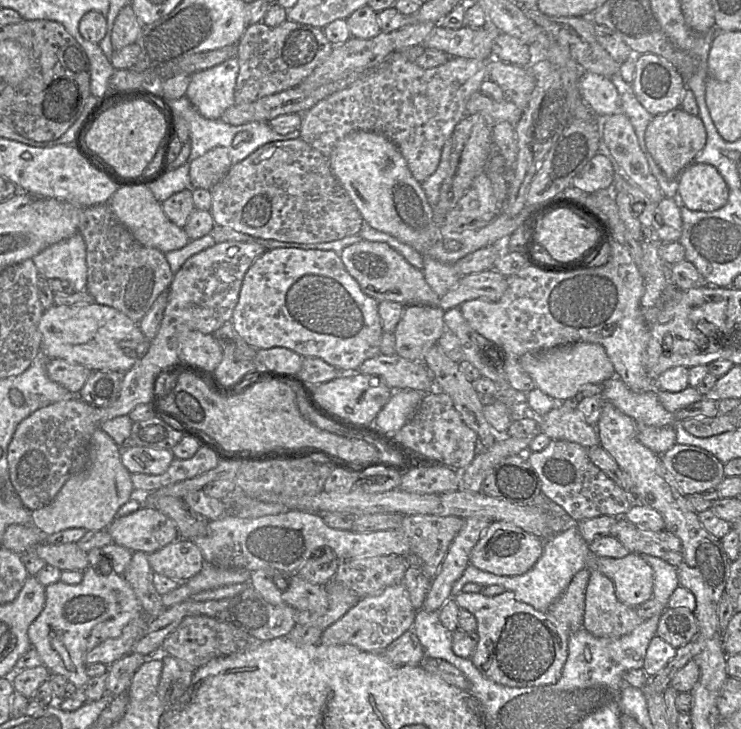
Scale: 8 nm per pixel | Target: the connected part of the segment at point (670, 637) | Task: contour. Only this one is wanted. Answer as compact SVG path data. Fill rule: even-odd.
M666 608L660 615L656 636L675 649L693 641L697 634L695 615L687 608Z

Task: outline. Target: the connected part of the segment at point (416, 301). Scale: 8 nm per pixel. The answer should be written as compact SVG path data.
M361 240L343 249L340 258L349 274L368 296L381 301L406 305L439 306L438 296L426 282L423 271L411 265L401 254L384 242Z

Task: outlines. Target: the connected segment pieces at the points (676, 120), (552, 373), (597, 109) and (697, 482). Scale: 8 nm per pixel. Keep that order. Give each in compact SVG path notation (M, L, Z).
M682 108L653 116L645 132L646 147L668 179L677 178L688 165L693 163L695 157L703 150L706 139L707 133L701 118L685 112Z
M578 342L529 352L521 356L520 364L538 389L559 401L575 397L584 384L602 384L616 376L605 349L595 343Z
M585 72L579 89L583 101L600 118L604 119L621 110L618 91L610 78Z
M676 443L661 455L661 460L676 487L686 497L715 490L725 478L724 464L696 446Z

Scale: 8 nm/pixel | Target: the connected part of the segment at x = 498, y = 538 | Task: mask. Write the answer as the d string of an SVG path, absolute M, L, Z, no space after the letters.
M505 521L492 522L472 549L470 564L500 576L525 574L543 554L545 540Z

